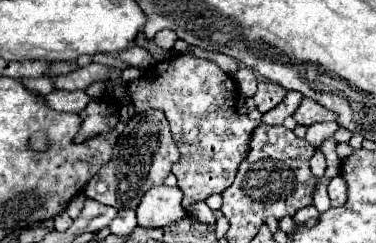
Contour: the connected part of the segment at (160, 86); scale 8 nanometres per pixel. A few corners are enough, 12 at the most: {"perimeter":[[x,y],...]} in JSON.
{"perimeter":[[192,54],[128,84],[158,108],[182,154],[186,210],[222,194],[260,122],[236,112],[234,80]]}

